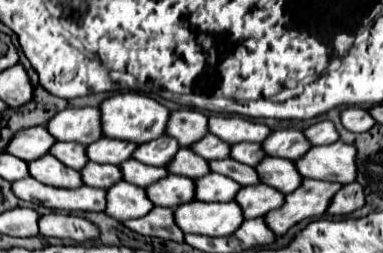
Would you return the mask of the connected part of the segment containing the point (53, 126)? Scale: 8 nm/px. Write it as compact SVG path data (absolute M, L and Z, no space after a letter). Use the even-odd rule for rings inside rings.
M69 108L53 116L47 124L47 130L65 142L91 144L103 138L101 128L101 110L99 108Z

